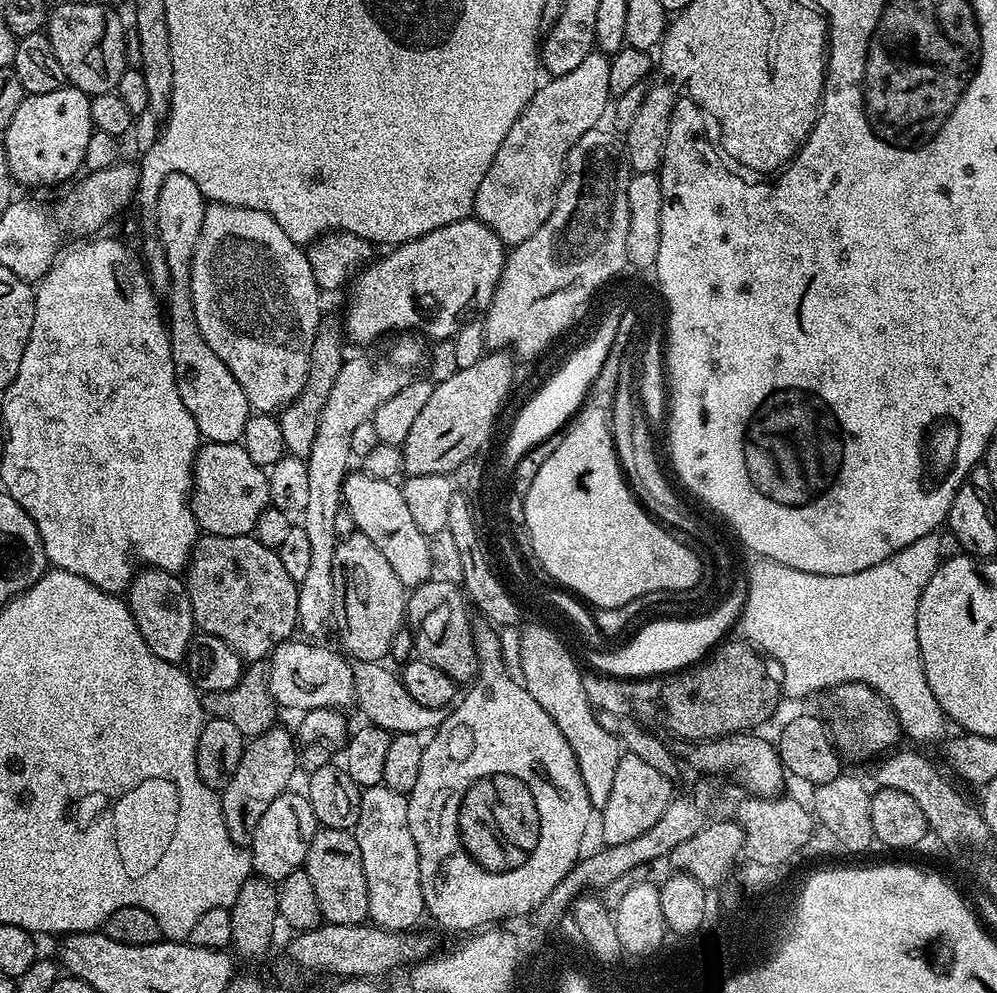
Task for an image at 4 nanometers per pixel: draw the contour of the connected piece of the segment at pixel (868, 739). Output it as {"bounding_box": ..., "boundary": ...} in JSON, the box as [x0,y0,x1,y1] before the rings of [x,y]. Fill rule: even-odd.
{"bounding_box":[827,684,901,761],"boundary":[[[838,684],[827,693],[830,735],[841,755],[852,760],[875,761],[901,743],[900,723],[894,710],[870,686]],[[832,723],[832,724],[831,724]],[[900,740],[900,741],[899,741]]]}

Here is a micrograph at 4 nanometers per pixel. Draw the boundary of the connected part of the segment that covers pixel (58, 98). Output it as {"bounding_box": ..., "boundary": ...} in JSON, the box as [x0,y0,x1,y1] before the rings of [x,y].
{"bounding_box":[2,86,94,185],"boundary":[[[71,86],[50,90],[50,94],[25,95],[18,110],[10,118],[8,128],[3,129],[2,132],[4,136],[2,146],[6,150],[6,162],[13,181],[17,185],[60,184],[63,180],[71,181],[84,168],[86,146],[90,143],[90,134],[94,131],[90,114],[91,105],[91,99],[81,88]]]}

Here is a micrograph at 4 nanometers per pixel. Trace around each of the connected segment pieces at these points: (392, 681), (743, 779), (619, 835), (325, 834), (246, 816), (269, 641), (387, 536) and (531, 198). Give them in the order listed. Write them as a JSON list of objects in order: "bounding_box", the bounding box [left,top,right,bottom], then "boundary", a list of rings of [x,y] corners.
[{"bounding_box":[352,661,448,734],"boundary":[[[355,661],[352,664],[352,673],[356,683],[355,707],[360,707],[363,719],[369,724],[378,726],[382,730],[393,734],[405,732],[406,734],[431,734],[442,726],[448,717],[448,708],[435,708],[434,706],[421,706],[421,704],[406,691],[395,671],[391,672],[381,661]]]},{"bounding_box":[688,734,786,797],"boundary":[[[733,734],[716,740],[701,740],[691,745],[688,760],[700,772],[729,772],[753,796],[779,797],[784,788],[786,773],[780,762],[780,753],[760,734]]]},{"bounding_box":[598,755,674,845],"boundary":[[[621,755],[618,771],[614,773],[614,790],[610,790],[610,798],[598,816],[600,836],[604,839],[601,841],[605,845],[630,842],[630,838],[638,838],[638,834],[650,830],[650,826],[662,818],[666,806],[674,799],[672,783],[669,777],[658,774],[654,766],[642,762],[642,758]]]},{"bounding_box":[303,827,369,924],"boundary":[[[321,827],[310,842],[308,857],[304,859],[303,869],[310,876],[314,894],[318,898],[321,917],[329,924],[362,924],[369,919],[368,891],[366,890],[366,870],[362,870],[362,850],[358,850],[358,842],[351,831],[343,828]]]},{"bounding_box":[219,726,299,845],"boundary":[[[273,726],[245,743],[241,762],[227,786],[219,793],[226,830],[235,844],[251,845],[254,830],[262,822],[262,814],[281,794],[289,789],[299,765],[298,748],[293,733]]]},{"bounding_box":[182,534,300,662],"boundary":[[[207,534],[201,535],[195,546],[192,547],[192,557],[188,559],[188,566],[183,573],[182,579],[186,590],[190,594],[190,606],[192,613],[196,619],[196,626],[199,631],[206,634],[214,634],[214,638],[222,638],[222,642],[226,642],[228,646],[233,648],[240,656],[241,660],[245,662],[260,662],[272,655],[272,651],[285,640],[293,639],[294,633],[298,628],[298,621],[300,615],[298,614],[298,594],[300,589],[298,581],[290,578],[290,573],[282,566],[282,558],[279,551],[275,547],[267,548],[260,540],[255,540],[255,535],[249,534],[247,536],[209,536]]]},{"bounding_box":[342,470,431,590],"boundary":[[[363,470],[349,471],[348,477],[344,480],[342,504],[354,518],[355,531],[361,532],[378,546],[378,550],[390,562],[391,569],[404,584],[405,589],[411,590],[424,583],[426,570],[431,566],[428,536],[414,522],[399,483],[374,478]]]},{"bounding_box":[474,50,610,246],"boundary":[[[593,50],[570,74],[545,79],[537,87],[534,98],[518,114],[518,122],[510,126],[478,194],[474,198],[475,219],[482,221],[505,246],[526,242],[530,234],[538,234],[538,226],[550,218],[556,192],[564,177],[564,160],[574,142],[591,128],[597,127],[610,108],[610,59]]]}]

